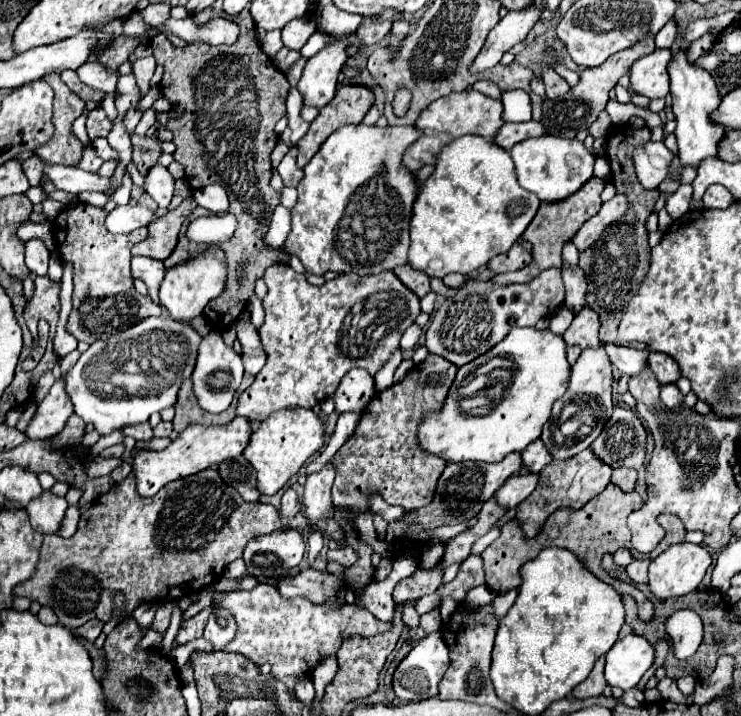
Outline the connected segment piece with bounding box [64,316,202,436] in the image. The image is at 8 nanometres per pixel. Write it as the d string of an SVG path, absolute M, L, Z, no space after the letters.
M158 316L158 318L146 318L140 324L136 324L134 328L126 330L124 334L120 334L120 340L116 342L116 346L120 344L130 344L130 356L132 360L138 362L140 372L134 376L122 374L120 378L110 378L104 376L104 368L102 368L102 352L112 352L114 348L110 346L112 342L96 342L92 344L76 362L76 366L64 377L66 382L66 392L70 394L70 400L74 404L74 412L86 422L86 424L94 424L96 432L106 436L112 434L114 430L122 430L124 426L132 426L132 424L140 424L140 422L148 422L150 414L154 412L162 412L164 408L170 408L176 404L176 392L180 390L180 384L184 380L188 380L192 376L192 368L196 366L196 352L200 346L202 336L190 326L190 324L182 324L172 320L170 316Z

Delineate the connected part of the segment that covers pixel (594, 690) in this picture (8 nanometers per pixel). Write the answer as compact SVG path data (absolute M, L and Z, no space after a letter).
M602 656L602 658L596 660L590 676L572 690L572 696L580 698L580 700L590 698L590 696L602 696L606 686L608 686L608 682L604 678L604 656Z

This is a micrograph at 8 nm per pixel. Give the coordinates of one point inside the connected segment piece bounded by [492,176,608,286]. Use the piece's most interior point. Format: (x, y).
(555, 224)

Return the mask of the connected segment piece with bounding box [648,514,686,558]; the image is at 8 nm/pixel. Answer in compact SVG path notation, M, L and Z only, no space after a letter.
M660 514L658 516L658 524L664 528L664 532L666 532L666 536L662 538L662 542L652 550L652 554L648 554L648 556L652 556L652 558L656 558L660 552L664 552L668 546L672 546L672 544L676 544L676 542L682 542L684 540L684 534L686 534L686 528L682 528L682 522L676 518L676 516L672 516L672 514Z

